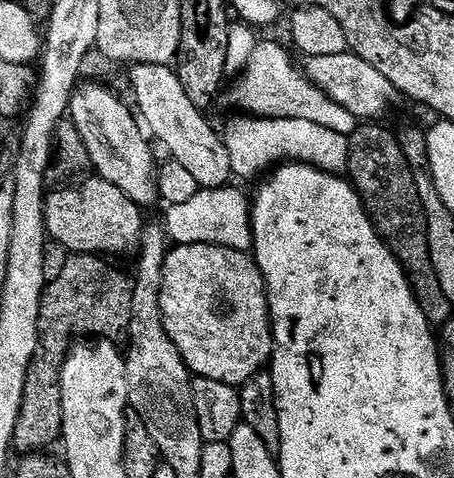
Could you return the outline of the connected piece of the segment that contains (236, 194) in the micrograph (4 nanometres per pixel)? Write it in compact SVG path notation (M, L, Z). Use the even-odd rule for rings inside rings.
M234 184L214 187L211 190L198 189L184 204L176 204L165 212L164 229L167 239L180 246L208 244L223 246L229 250L249 251L254 244L254 233L250 227L250 207L248 194L237 190Z

